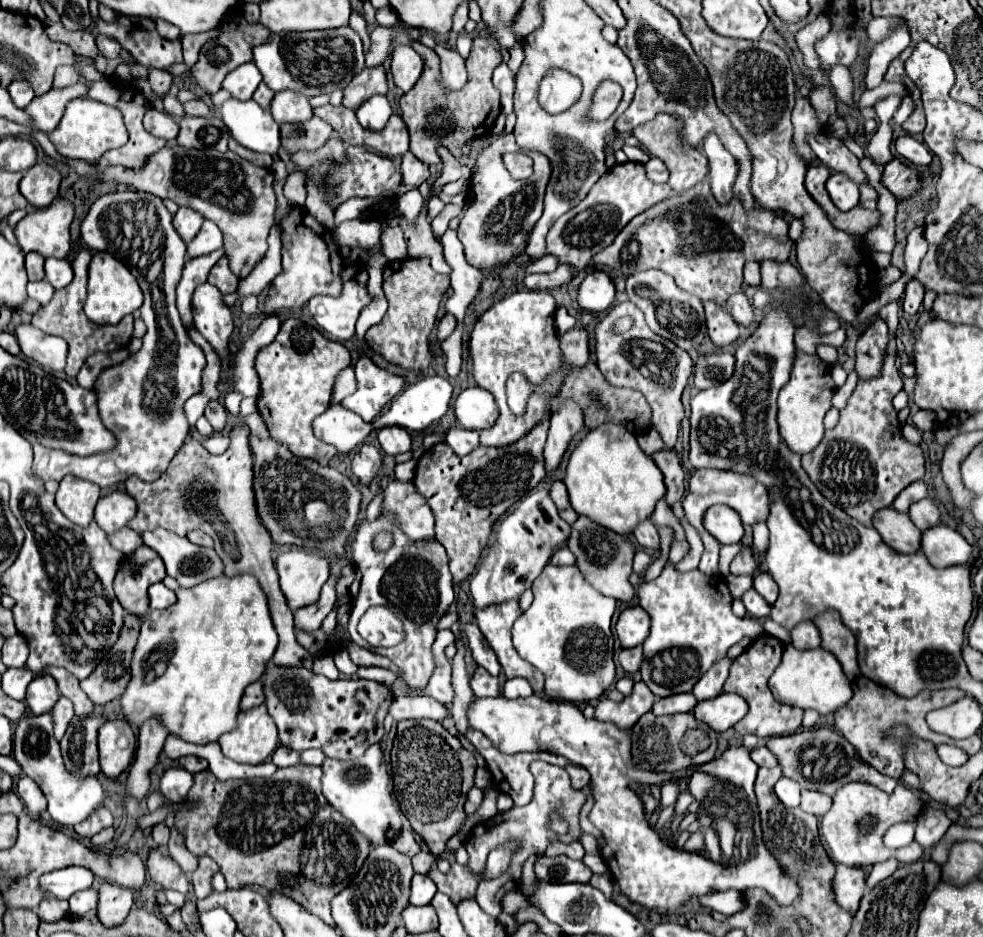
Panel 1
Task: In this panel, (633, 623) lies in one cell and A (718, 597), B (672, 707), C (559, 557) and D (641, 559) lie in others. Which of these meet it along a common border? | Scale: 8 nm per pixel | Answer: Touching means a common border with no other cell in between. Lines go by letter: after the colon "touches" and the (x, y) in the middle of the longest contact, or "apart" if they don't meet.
A: touches (650, 620)
B: apart
C: apart
D: apart

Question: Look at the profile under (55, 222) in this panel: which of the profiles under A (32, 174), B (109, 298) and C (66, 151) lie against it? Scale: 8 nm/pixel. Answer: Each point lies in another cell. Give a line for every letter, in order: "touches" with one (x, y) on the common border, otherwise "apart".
A: touches (47, 205)
B: apart
C: apart

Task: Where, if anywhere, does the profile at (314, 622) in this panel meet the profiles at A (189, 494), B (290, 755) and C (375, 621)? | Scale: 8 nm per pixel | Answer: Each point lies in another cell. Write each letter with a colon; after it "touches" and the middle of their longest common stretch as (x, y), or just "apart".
A: touches (293, 618)
B: apart
C: apart

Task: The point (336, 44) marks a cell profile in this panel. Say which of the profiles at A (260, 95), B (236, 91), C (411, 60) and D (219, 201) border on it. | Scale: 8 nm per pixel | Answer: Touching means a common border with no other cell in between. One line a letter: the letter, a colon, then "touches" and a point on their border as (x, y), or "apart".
A: touches (268, 86)
B: touches (258, 69)
C: apart
D: apart

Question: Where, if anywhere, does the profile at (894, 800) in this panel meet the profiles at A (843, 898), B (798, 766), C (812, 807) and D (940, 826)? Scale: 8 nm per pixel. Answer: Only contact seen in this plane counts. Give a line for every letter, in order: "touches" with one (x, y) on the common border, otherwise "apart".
A: touches (849, 865)
B: touches (868, 783)
C: touches (829, 809)
D: touches (920, 845)

